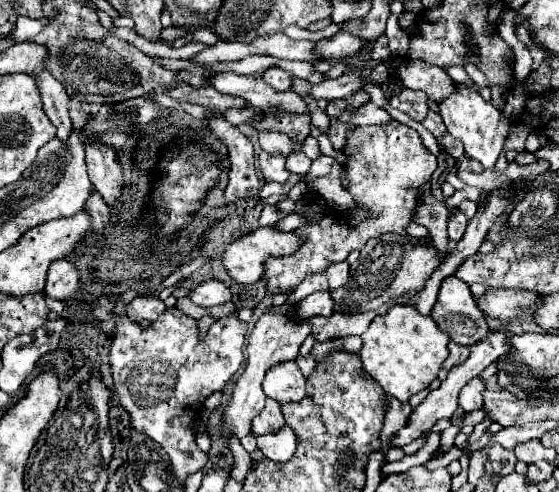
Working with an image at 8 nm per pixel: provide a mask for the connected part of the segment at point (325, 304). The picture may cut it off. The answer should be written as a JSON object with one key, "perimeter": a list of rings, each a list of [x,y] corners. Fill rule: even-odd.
{"perimeter":[[[315,292],[307,298],[303,298],[301,302],[297,302],[295,310],[291,314],[297,316],[297,320],[309,320],[313,316],[325,316],[325,314],[331,314],[333,312],[333,300],[331,300],[331,294],[329,292]]]}

